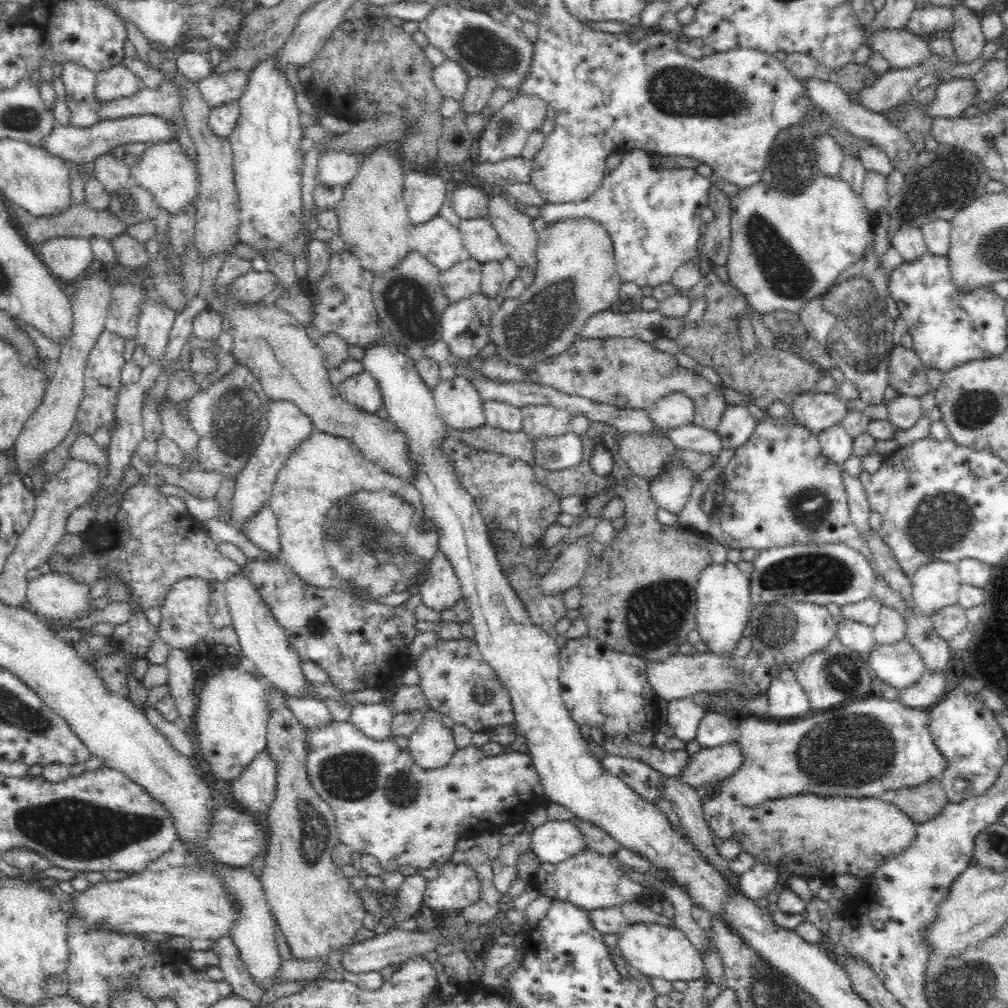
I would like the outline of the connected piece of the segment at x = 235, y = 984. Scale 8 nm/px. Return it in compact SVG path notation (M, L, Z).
M222 936L222 938L212 941L210 947L216 949L216 953L220 957L218 966L223 971L223 979L230 983L233 993L259 1006L266 991L252 979L252 975L244 967L244 961L240 959L238 949L232 939Z

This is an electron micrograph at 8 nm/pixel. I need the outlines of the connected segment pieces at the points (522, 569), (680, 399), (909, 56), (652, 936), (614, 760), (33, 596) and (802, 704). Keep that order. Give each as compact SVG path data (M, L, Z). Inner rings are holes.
M488 528L488 535L490 535L490 541L492 541L492 547L496 551L496 559L498 559L500 567L504 569L504 575L508 577L513 591L524 602L531 620L544 631L553 634L556 624L568 614L568 610L563 604L563 595L565 593L555 595L554 597L544 597L544 593L540 593L541 576L536 571L536 565L540 561L538 551L540 544L532 546L531 548L524 548L517 540L513 540L509 536L510 533L504 532L503 530L489 530Z
M674 392L652 402L646 411L652 423L656 423L658 431L667 431L669 428L693 423L694 403L688 395Z
M905 28L898 30L878 30L872 34L872 42L868 44L872 51L882 53L892 69L912 68L924 64L933 52L926 38L908 32Z
M634 923L618 936L618 947L624 956L624 962L634 966L641 975L674 980L698 980L705 976L706 967L694 943L676 927L666 927L656 923Z
M606 754L601 763L610 774L621 778L632 790L650 803L654 803L658 798L665 798L661 792L663 786L661 786L660 773L644 761Z
M44 570L34 580L30 580L27 586L27 599L30 603L29 611L41 614L51 620L74 622L76 626L83 618L88 618L92 599L89 596L90 586L86 583L74 581L66 572L54 572Z
M792 670L778 673L764 693L769 700L767 716L774 718L803 717L813 713L809 698Z

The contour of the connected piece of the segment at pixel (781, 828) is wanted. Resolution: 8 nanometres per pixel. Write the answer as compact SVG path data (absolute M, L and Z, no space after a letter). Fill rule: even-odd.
M810 793L767 800L755 807L738 808L732 815L731 829L733 830L735 839L741 844L742 850L748 854L753 854L757 864L766 864L776 867L776 871L778 871L779 875L777 878L778 890L787 887L786 878L792 875L803 876L805 880L808 881L813 878L831 880L839 874L851 874L852 876L860 877L863 880L866 875L870 876L872 873L876 872L876 868L878 868L880 864L884 864L884 860L888 860L888 857L899 855L912 842L912 839L916 834L915 822L910 820L893 802L887 803L874 797L824 797Z

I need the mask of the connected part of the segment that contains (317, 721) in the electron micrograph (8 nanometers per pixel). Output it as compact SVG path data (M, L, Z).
M289 697L288 707L306 729L318 729L334 722L328 711L328 705L320 698Z

